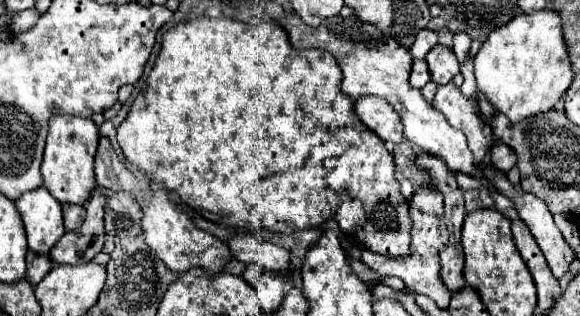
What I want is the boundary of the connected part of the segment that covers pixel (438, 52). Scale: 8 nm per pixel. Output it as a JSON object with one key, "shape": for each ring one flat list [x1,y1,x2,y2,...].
{"shape":[[441,44,433,46,425,56,425,62,429,66,431,82,435,84,447,84,455,74,459,74,459,62,453,50,447,46,441,46]]}

